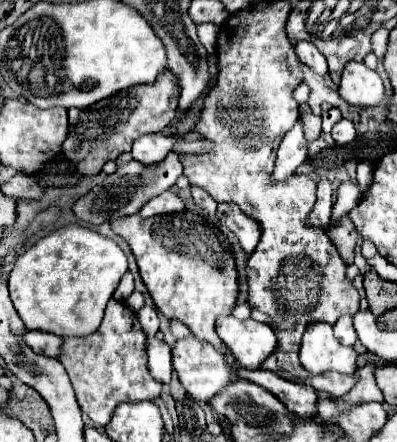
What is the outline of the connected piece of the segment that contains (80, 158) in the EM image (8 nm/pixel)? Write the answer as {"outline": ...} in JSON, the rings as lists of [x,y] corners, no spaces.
{"outline":[[[166,70],[154,84],[142,84],[128,88],[110,98],[104,98],[88,108],[68,110],[68,138],[62,144],[62,154],[76,168],[78,176],[94,178],[108,160],[116,160],[122,152],[132,148],[132,142],[150,132],[164,130],[176,116],[178,106],[178,84]]]}

